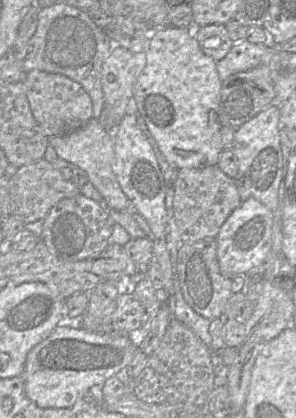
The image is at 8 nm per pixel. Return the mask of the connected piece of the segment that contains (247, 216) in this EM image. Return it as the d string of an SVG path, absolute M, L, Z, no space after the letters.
M248 198L232 211L216 236L217 259L223 274L229 278L246 275L265 263L272 245L273 213L255 198Z

